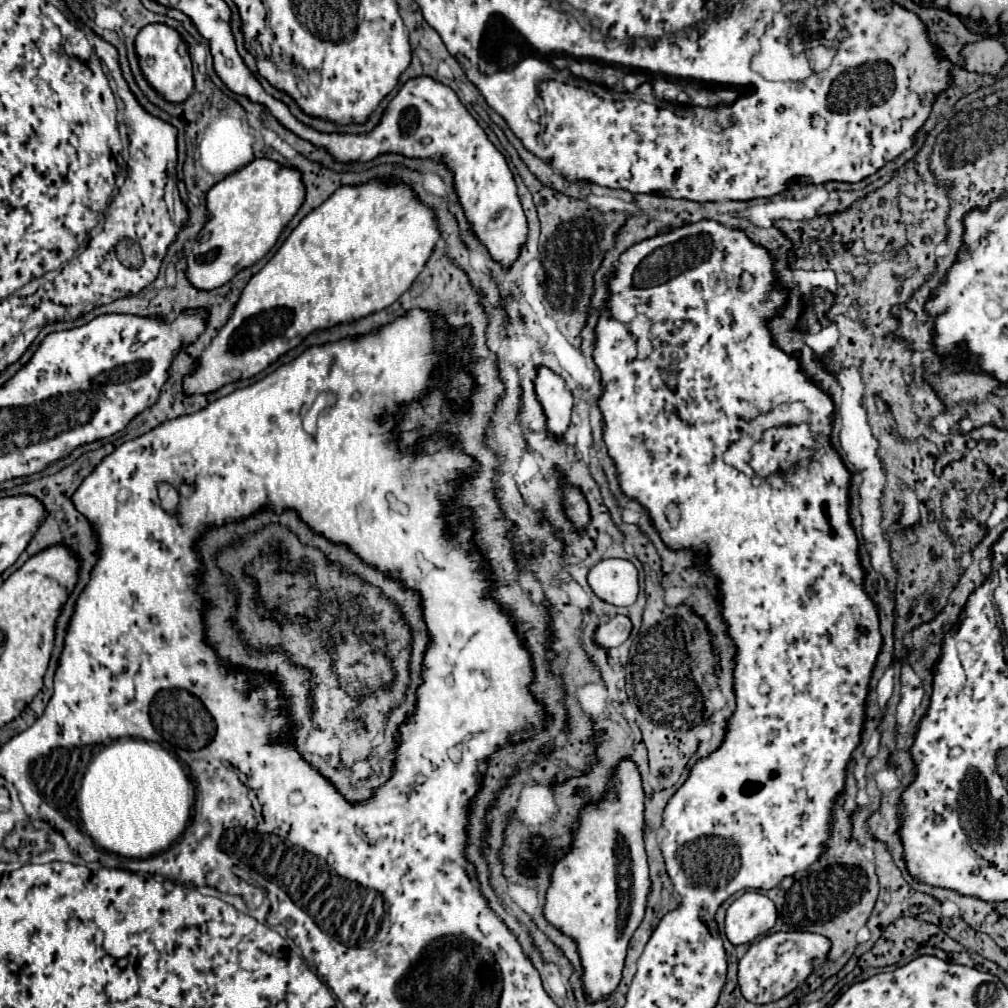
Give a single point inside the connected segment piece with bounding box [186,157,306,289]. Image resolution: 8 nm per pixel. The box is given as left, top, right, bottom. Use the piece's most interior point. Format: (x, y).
(249, 208)

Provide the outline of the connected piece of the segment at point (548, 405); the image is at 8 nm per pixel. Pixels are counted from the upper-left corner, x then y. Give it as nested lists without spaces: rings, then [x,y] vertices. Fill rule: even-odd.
[[[540,367],[536,379],[536,395],[544,405],[544,413],[548,417],[548,429],[554,435],[564,433],[566,427],[570,425],[572,395],[564,389],[562,377],[558,377],[546,367]]]

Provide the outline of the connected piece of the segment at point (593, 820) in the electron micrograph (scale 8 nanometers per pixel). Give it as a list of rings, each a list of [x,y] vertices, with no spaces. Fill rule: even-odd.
[[[632,759],[620,761],[608,791],[616,795],[586,805],[580,813],[582,823],[574,831],[574,849],[554,865],[544,905],[546,919],[578,943],[590,1001],[600,1001],[618,987],[628,941],[644,917],[650,891],[642,841],[644,791]]]

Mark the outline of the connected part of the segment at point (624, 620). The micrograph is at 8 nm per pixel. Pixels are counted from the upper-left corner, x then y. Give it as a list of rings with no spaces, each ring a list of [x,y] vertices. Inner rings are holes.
[[[616,615],[608,625],[598,627],[596,641],[602,647],[618,647],[622,645],[632,631],[632,621],[626,615]]]

